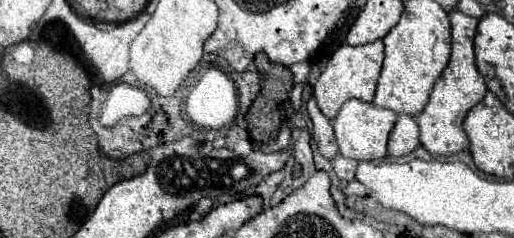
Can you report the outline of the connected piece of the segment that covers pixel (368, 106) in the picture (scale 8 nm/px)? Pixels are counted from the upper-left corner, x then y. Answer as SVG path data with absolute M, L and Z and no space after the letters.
M359 99L345 101L337 117L333 119L335 139L341 155L351 159L365 159L365 161L383 159L387 155L387 141L395 121L397 121L397 113L393 113L391 109L381 109L381 107L375 107L373 103L365 103Z

